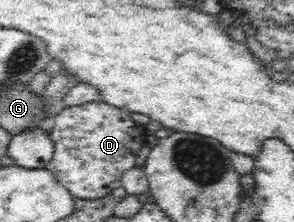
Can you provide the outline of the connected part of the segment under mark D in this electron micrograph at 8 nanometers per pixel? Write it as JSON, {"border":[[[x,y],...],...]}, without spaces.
{"border":[[[99,100],[67,106],[54,117],[54,127],[49,132],[54,154],[46,168],[71,195],[97,199],[122,186],[122,175],[136,166],[137,152],[145,145],[147,135],[144,126],[133,121],[130,115],[127,109]]]}

